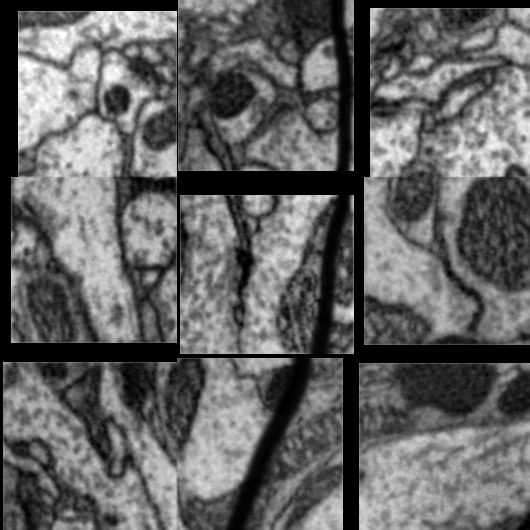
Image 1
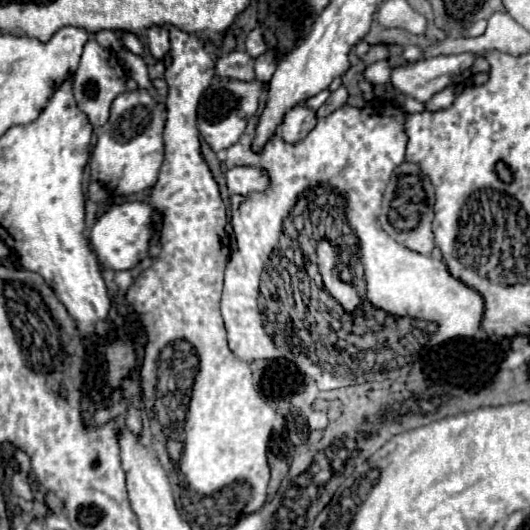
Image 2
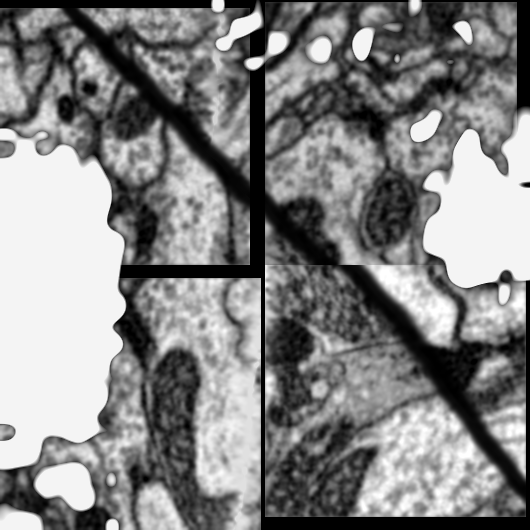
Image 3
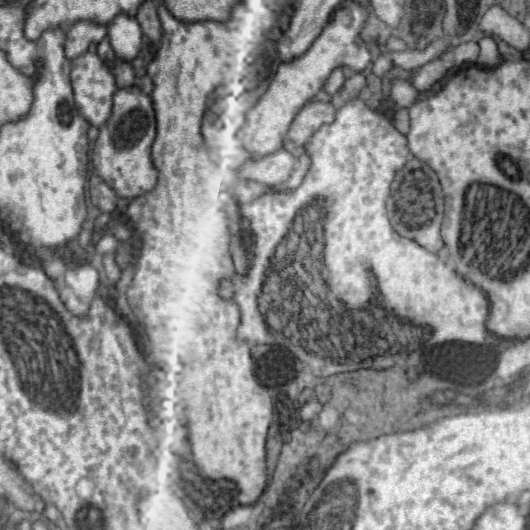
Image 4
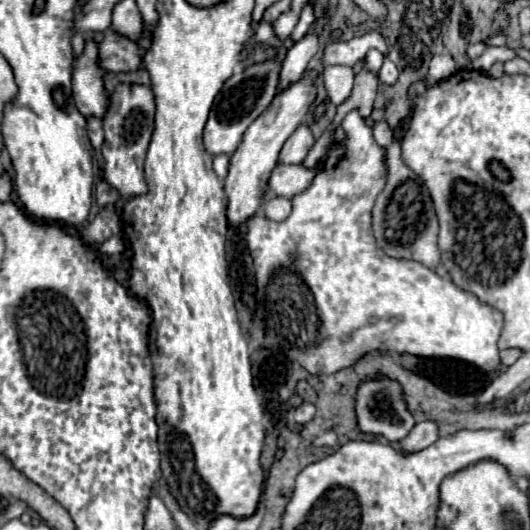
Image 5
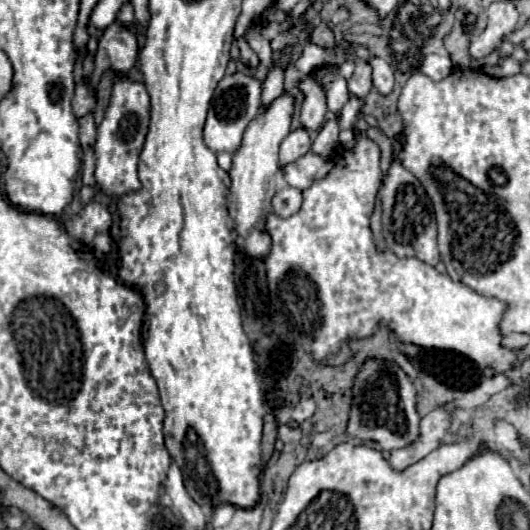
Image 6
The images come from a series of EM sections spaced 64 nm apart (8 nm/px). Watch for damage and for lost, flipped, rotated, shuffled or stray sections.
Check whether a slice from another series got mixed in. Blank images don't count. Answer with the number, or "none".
none

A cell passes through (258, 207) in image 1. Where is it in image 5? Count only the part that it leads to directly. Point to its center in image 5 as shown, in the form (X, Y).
(291, 182)

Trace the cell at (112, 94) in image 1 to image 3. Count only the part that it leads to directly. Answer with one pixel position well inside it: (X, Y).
(98, 74)

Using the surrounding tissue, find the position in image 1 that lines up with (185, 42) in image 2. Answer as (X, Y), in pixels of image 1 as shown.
(199, 25)

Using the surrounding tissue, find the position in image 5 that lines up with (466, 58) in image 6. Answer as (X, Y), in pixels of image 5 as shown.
(465, 59)

